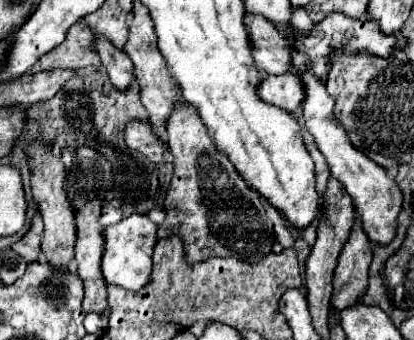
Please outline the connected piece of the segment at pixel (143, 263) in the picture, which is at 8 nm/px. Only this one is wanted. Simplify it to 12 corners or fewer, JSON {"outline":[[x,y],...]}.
{"outline":[[131,214],[105,228],[103,276],[125,290],[151,282],[157,226]]}

